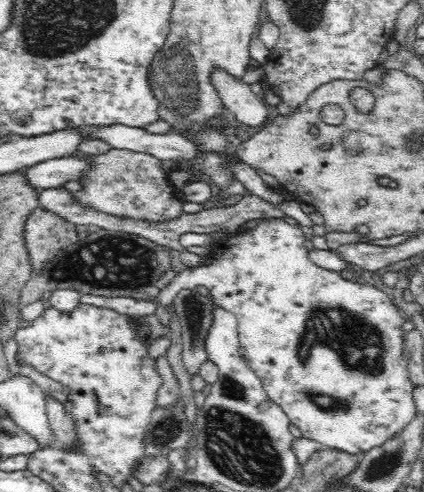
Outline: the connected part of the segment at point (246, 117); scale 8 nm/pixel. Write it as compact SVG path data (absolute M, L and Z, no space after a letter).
M213 69L211 85L212 90L221 98L224 107L229 109L241 124L262 126L268 119L265 101L241 78L229 75L225 69Z

